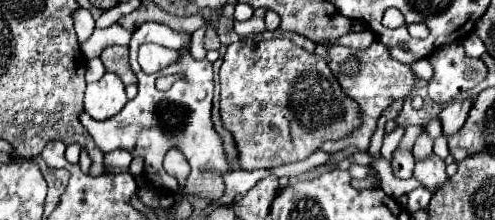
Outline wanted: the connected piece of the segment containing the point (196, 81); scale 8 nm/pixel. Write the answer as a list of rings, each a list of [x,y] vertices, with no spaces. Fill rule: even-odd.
[[[143,23],[135,33],[129,43],[129,59],[131,67],[139,79],[139,93],[133,101],[129,101],[119,115],[105,119],[105,121],[95,121],[89,115],[81,115],[81,123],[87,129],[87,133],[93,137],[95,145],[103,151],[109,153],[113,149],[125,149],[133,157],[141,157],[145,161],[145,175],[149,183],[163,191],[163,193],[177,193],[181,191],[187,197],[197,197],[207,203],[219,203],[221,197],[225,195],[225,181],[223,175],[229,173],[229,159],[223,149],[223,139],[215,131],[211,123],[211,107],[213,107],[213,69],[209,61],[195,61],[189,53],[185,53],[175,65],[155,73],[147,75],[137,63],[137,51],[143,43],[157,43],[163,47],[171,49],[181,49],[189,41],[189,35],[183,33],[173,33],[167,25],[159,23]],[[161,75],[181,75],[181,79],[169,89],[169,91],[157,91],[155,89],[155,79]],[[169,149],[179,149],[189,165],[191,165],[191,175],[185,185],[179,185],[175,177],[167,175],[163,169],[163,157]]]

